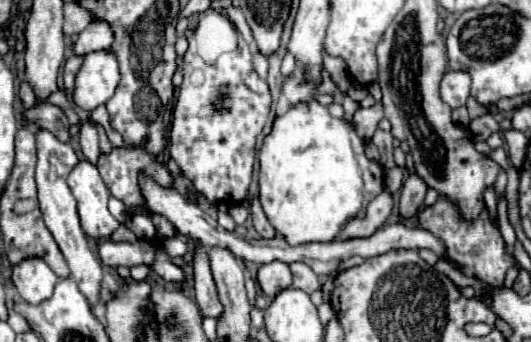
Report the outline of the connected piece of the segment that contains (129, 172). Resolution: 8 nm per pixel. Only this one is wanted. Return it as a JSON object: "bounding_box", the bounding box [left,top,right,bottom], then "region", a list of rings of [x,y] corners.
{"bounding_box":[98,148,172,206],"region":[[[114,148],[108,156],[100,156],[98,170],[112,196],[122,200],[126,206],[144,206],[144,198],[138,188],[138,172],[148,172],[158,184],[170,186],[172,174],[166,166],[144,148]]]}

